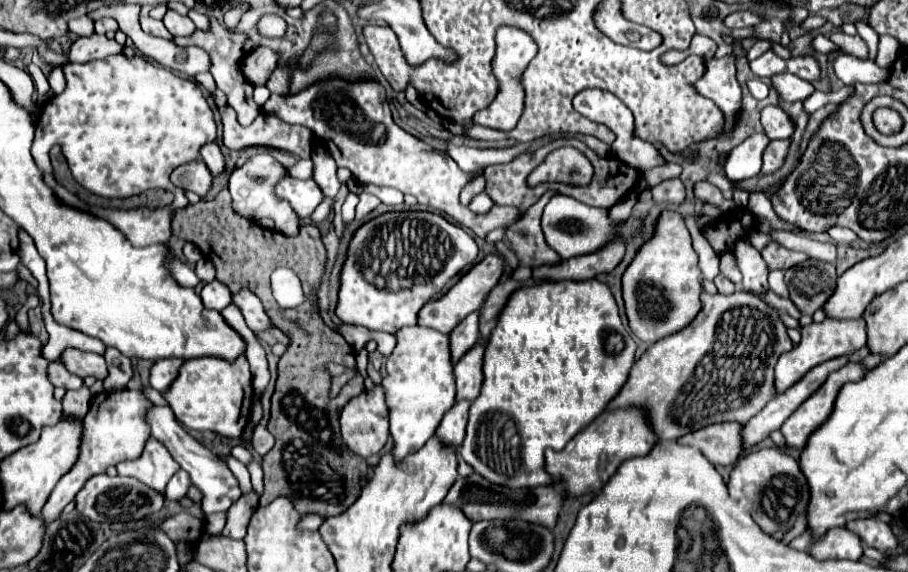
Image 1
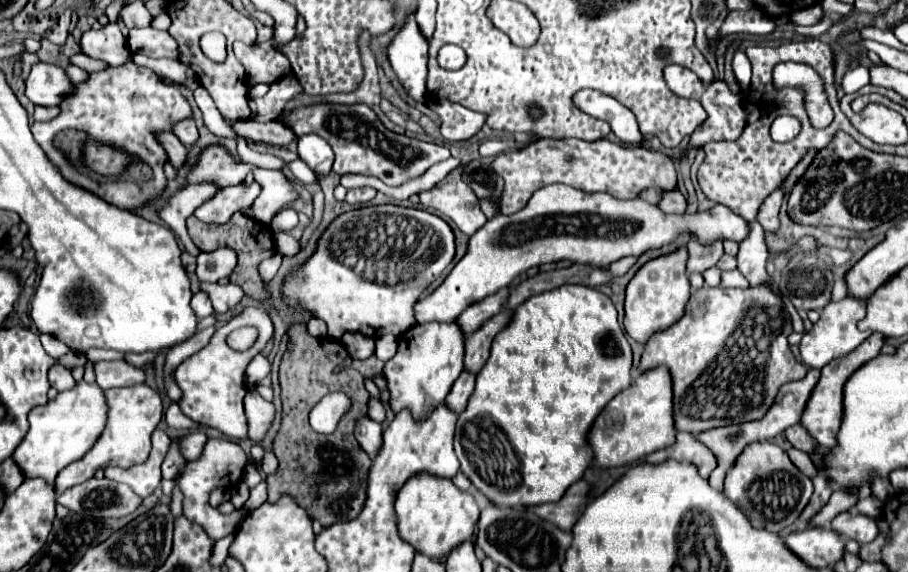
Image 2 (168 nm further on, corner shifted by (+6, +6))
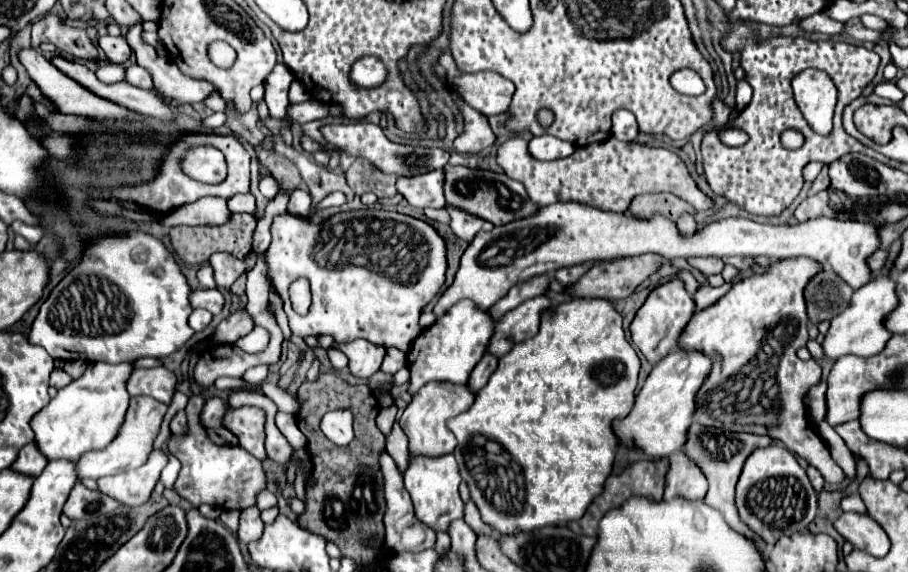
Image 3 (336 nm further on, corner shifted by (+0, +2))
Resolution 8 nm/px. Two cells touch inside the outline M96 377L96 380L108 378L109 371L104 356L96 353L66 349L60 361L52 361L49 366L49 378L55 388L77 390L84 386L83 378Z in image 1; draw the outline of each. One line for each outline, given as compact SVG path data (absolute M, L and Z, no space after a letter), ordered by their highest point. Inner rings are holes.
M66 349L61 355L61 364L66 370L78 375L80 378L96 377L96 380L108 378L109 371L104 356L96 353L79 351L78 349Z
M52 361L49 366L49 378L55 388L63 387L66 390L77 390L84 386L83 378L66 370L60 361Z

